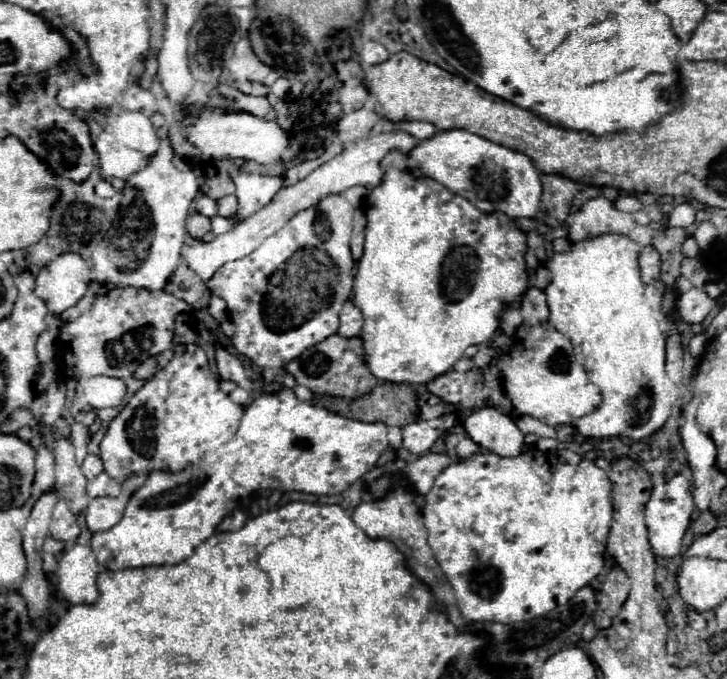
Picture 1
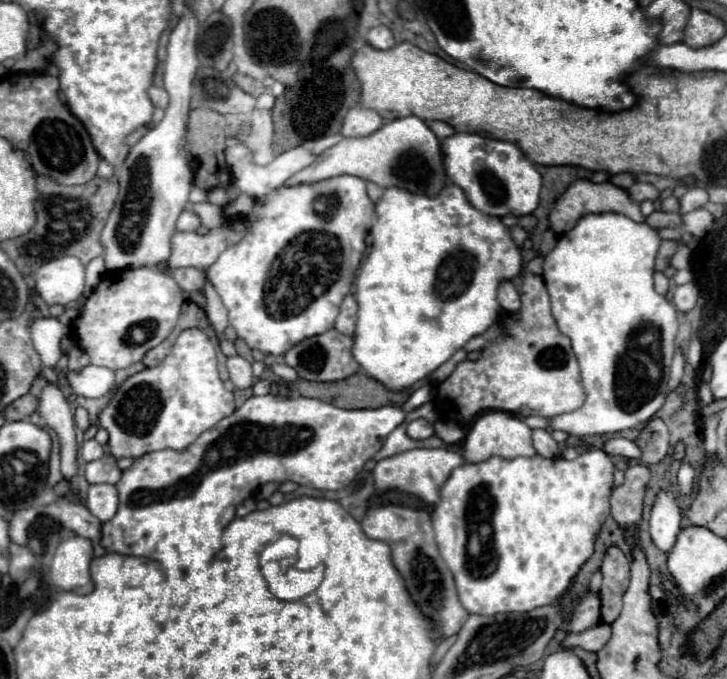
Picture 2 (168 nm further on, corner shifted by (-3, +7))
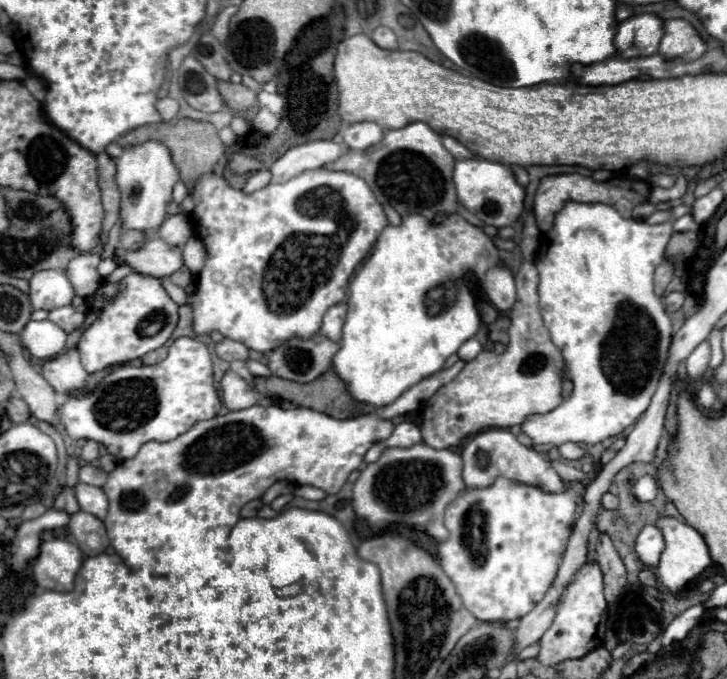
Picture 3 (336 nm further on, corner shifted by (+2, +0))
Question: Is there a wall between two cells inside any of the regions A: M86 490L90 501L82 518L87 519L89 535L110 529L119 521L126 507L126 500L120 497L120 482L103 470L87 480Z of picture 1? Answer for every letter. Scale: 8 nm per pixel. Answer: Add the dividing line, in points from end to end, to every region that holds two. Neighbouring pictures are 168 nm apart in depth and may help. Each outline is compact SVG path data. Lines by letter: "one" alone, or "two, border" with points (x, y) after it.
A: two, border (119, 496), (101, 495), (90, 498)

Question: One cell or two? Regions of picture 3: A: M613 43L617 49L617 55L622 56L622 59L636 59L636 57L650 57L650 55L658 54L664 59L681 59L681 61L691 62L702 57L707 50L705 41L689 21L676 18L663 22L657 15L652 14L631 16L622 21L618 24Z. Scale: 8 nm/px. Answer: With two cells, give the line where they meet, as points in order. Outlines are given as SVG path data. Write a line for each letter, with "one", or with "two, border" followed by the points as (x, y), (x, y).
A: two, border (664, 22), (663, 34), (658, 44), (657, 53)

